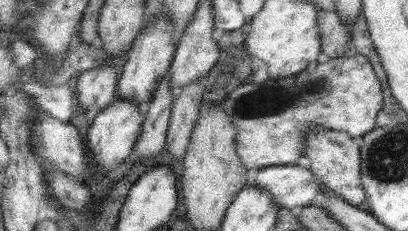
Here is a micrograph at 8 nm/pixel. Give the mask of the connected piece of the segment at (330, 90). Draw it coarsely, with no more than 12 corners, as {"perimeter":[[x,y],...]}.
{"perimeter":[[366,57],[244,84],[220,102],[246,184],[301,163],[312,127],[363,136],[383,95]]}

